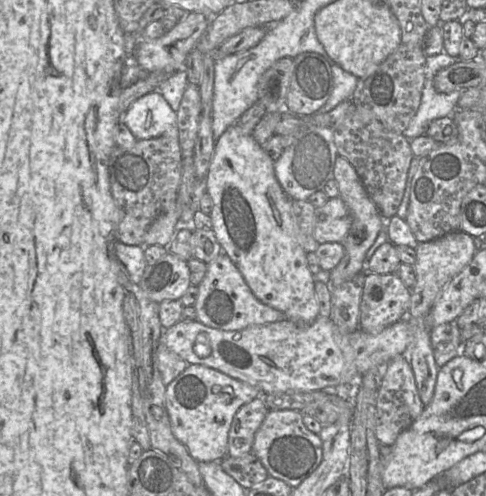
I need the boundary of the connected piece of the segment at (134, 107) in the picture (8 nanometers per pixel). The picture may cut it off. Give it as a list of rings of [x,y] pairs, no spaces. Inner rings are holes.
[[[158,90],[135,100],[123,114],[121,122],[137,140],[163,135],[178,138],[177,114]]]

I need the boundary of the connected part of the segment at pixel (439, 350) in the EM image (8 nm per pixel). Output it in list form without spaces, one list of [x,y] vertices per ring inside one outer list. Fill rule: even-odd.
[[[444,323],[431,328],[431,346],[439,368],[461,352],[460,330],[455,323]]]

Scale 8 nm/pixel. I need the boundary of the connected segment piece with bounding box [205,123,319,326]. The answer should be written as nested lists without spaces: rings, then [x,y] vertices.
[[[235,123],[215,141],[215,148],[205,177],[206,192],[212,199],[210,214],[212,230],[223,252],[241,272],[247,285],[262,303],[284,313],[287,320],[298,326],[308,326],[319,317],[319,304],[315,294],[314,275],[310,272],[306,254],[301,245],[291,201],[279,184],[274,163],[252,134],[245,134]]]

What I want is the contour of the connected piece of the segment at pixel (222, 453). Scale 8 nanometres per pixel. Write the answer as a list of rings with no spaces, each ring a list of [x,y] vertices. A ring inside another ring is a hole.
[[[189,364],[166,386],[165,402],[172,433],[197,462],[220,461],[228,456],[228,435],[234,415],[241,406],[261,395],[259,388],[216,369]]]

